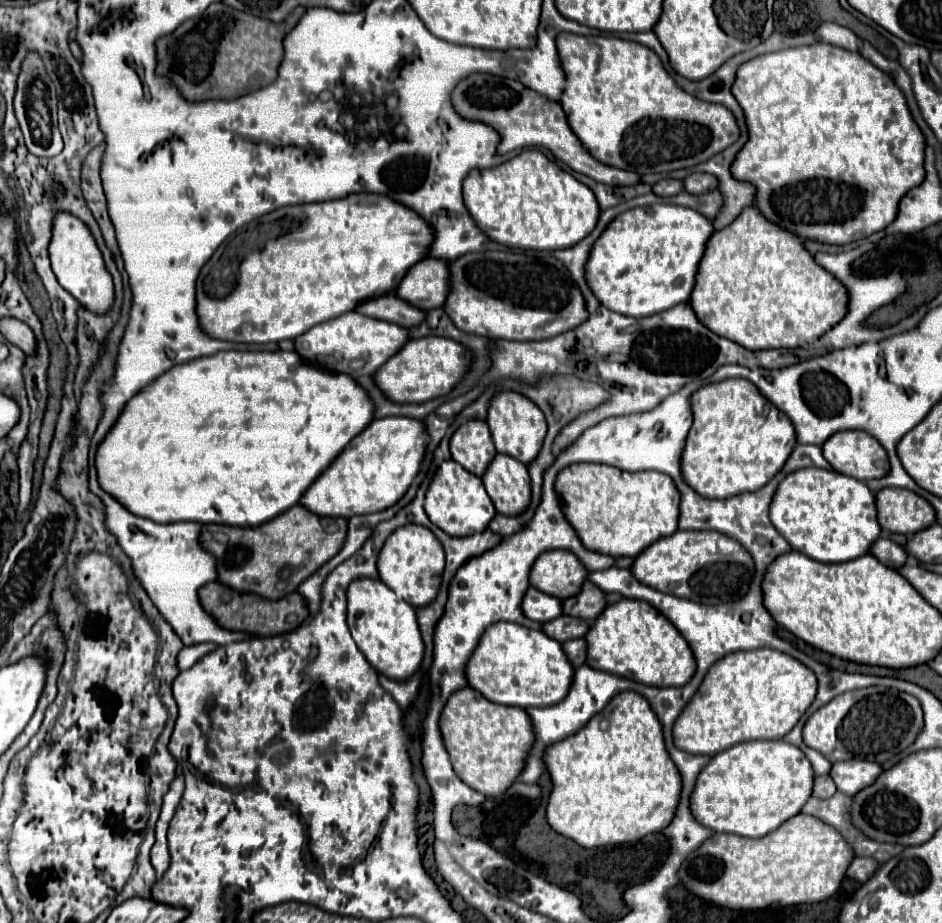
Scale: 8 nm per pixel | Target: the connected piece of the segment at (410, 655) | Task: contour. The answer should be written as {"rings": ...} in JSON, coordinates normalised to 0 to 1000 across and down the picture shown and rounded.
{"rings":[[[381,627],[370,634],[368,677],[379,701],[385,705],[385,710],[402,731],[426,740],[445,727],[451,710],[451,699],[443,677],[441,660],[434,658],[434,653],[424,651],[409,632],[398,627]]]}

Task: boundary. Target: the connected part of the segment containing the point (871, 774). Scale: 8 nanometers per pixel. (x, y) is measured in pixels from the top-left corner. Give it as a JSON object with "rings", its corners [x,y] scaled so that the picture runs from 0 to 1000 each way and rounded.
{"rings":[[[906,822],[906,824],[891,824],[884,827],[882,842],[889,850],[889,857],[906,863],[914,853],[923,853],[923,848],[931,846],[931,840],[935,840],[937,831],[933,827],[923,827],[918,822]]]}

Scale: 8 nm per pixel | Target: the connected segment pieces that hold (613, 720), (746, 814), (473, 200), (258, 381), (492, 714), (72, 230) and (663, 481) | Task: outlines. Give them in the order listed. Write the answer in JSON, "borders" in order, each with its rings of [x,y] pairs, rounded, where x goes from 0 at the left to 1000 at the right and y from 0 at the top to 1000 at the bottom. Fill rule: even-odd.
{"borders":[[[[672,749],[653,753],[646,764],[636,775],[632,775],[617,792],[585,807],[579,816],[579,827],[587,844],[587,857],[581,872],[583,894],[591,902],[625,920],[678,911],[689,902],[704,900],[714,889],[714,874],[719,874],[723,866],[723,837],[708,816],[704,788],[697,775],[693,775],[689,759]],[[640,779],[646,783],[642,792]]],[[[791,803],[761,816],[742,837],[734,861],[734,879],[742,892],[761,902],[780,902],[789,907],[810,907],[829,896],[835,887],[850,881],[863,861],[865,835],[855,816],[835,803]]],[[[568,161],[521,183],[502,183],[492,196],[492,213],[504,242],[519,259],[551,270],[608,268],[630,250],[634,233],[638,233],[632,209]]],[[[235,380],[230,385],[218,385],[218,387],[209,387],[205,391],[192,393],[192,398],[179,400],[165,415],[160,415],[150,426],[145,426],[131,443],[124,456],[124,463],[120,463],[114,469],[111,478],[105,482],[101,504],[103,504],[105,523],[114,534],[128,541],[128,545],[137,554],[143,554],[150,560],[162,562],[165,567],[196,564],[196,554],[192,551],[205,545],[209,547],[209,567],[271,571],[273,567],[281,567],[298,558],[298,554],[305,554],[307,549],[315,547],[320,536],[324,536],[326,528],[332,525],[332,521],[337,521],[345,512],[345,508],[370,482],[370,476],[377,476],[381,467],[387,467],[387,463],[396,454],[398,454],[398,437],[394,434],[392,426],[375,408],[366,404],[334,400],[326,395],[313,380]]],[[[500,744],[487,746],[477,755],[466,785],[483,837],[515,863],[530,863],[549,846],[568,805],[566,783],[557,768],[519,762]]],[[[63,231],[56,242],[52,278],[56,296],[61,298],[61,304],[69,315],[73,315],[88,333],[94,333],[94,337],[116,337],[122,324],[120,300],[116,298],[116,294],[111,294],[109,276],[103,270],[101,259],[97,257],[90,242],[73,231]]],[[[613,502],[600,506],[589,521],[598,556],[619,590],[649,603],[676,603],[691,588],[714,580],[721,564],[723,536],[714,519],[700,510],[668,512],[649,504]]]]}

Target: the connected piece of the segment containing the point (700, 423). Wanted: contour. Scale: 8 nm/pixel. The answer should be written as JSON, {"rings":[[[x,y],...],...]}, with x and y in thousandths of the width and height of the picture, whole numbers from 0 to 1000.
{"rings":[[[791,411],[753,415],[736,426],[734,439],[736,463],[729,471],[723,508],[727,521],[744,538],[772,541],[808,530],[829,510],[838,489],[846,482],[840,454]]]}

